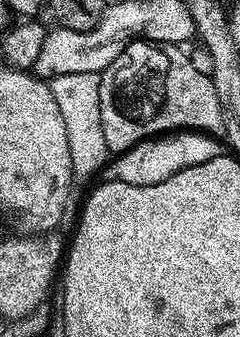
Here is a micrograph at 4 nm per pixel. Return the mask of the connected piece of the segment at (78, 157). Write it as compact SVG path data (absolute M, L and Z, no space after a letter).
M66 73L51 80L54 101L62 112L66 125L66 141L70 141L70 161L73 176L99 176L110 159L106 136L102 133L102 113L100 112L100 76L94 73Z

